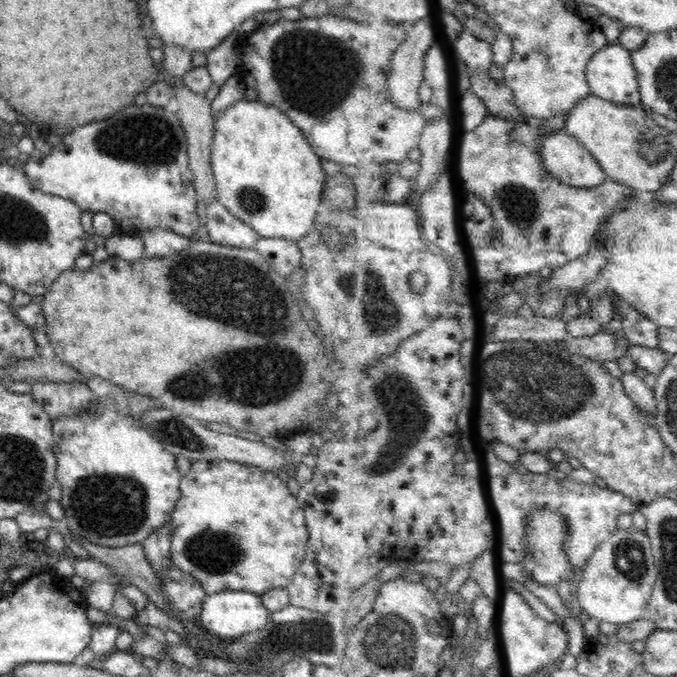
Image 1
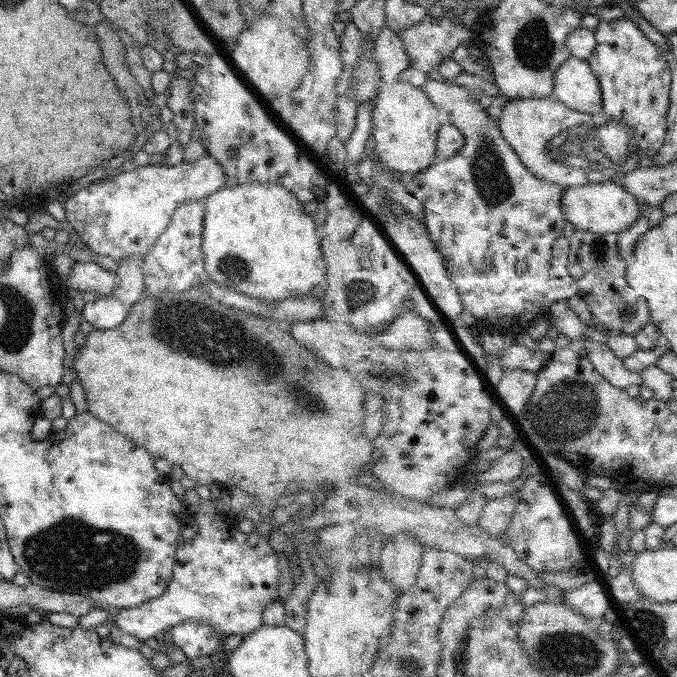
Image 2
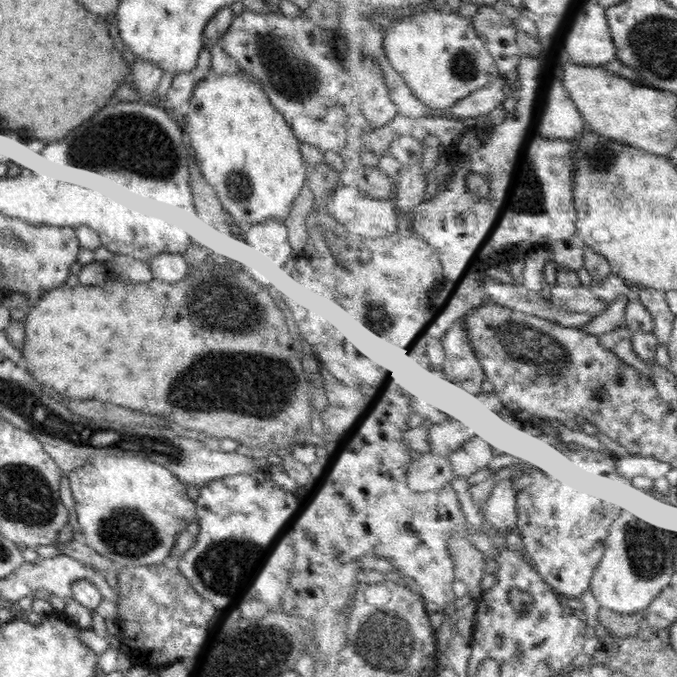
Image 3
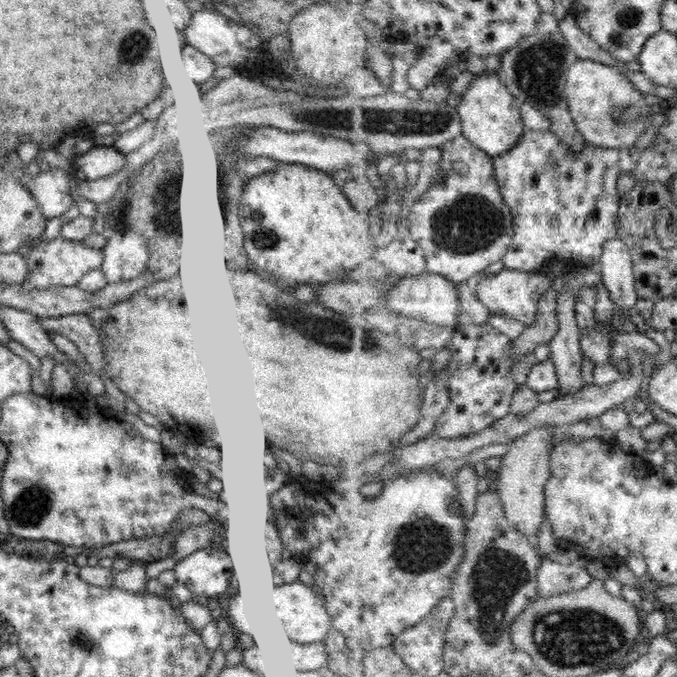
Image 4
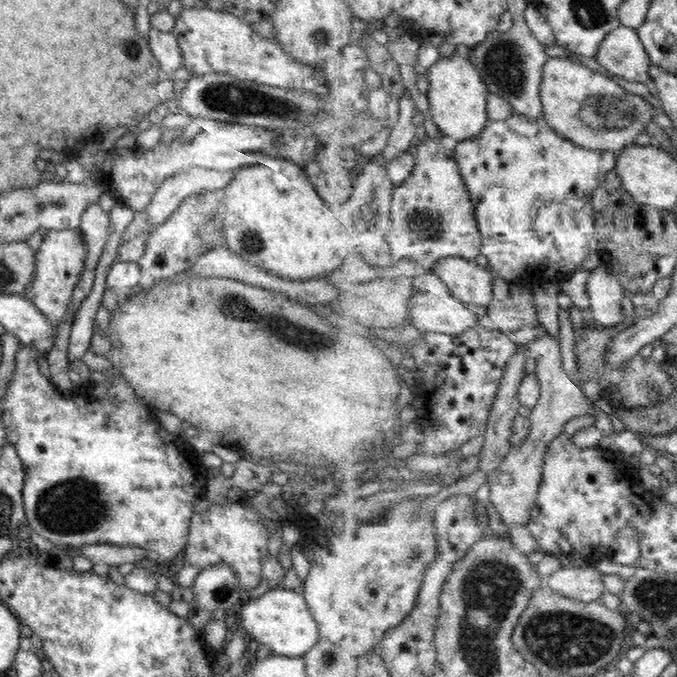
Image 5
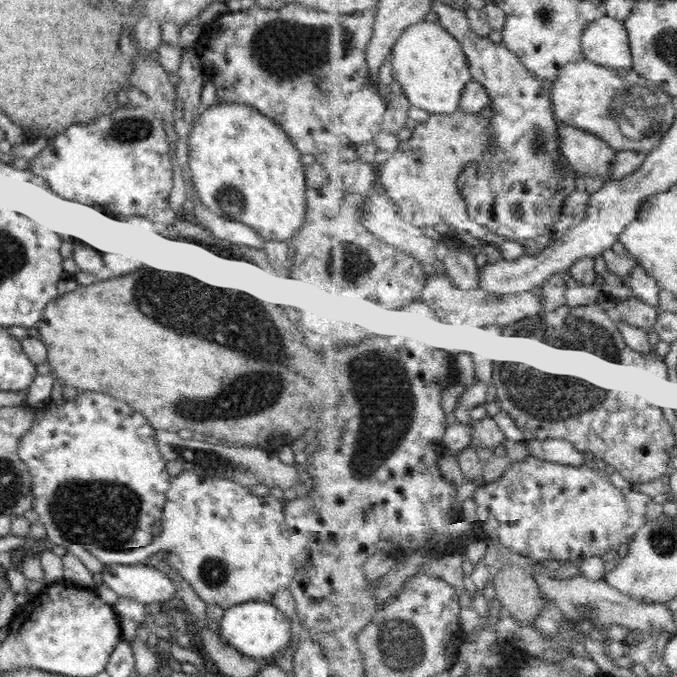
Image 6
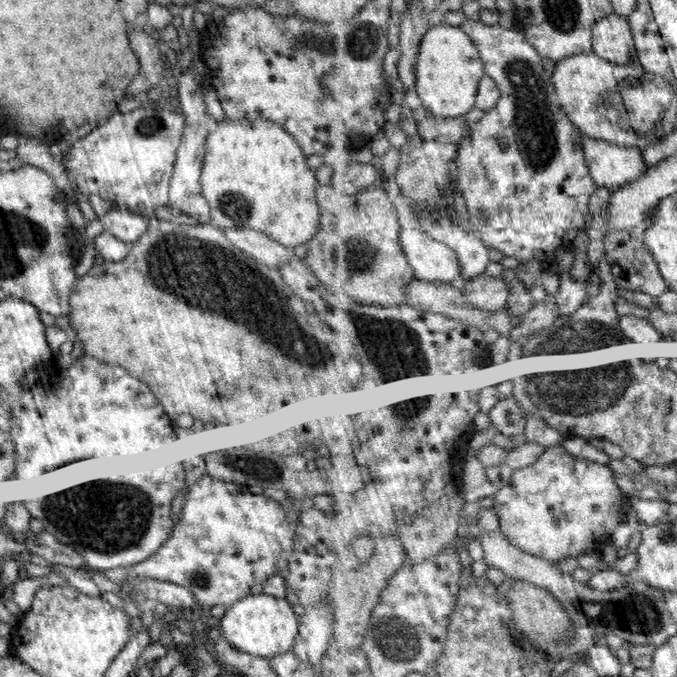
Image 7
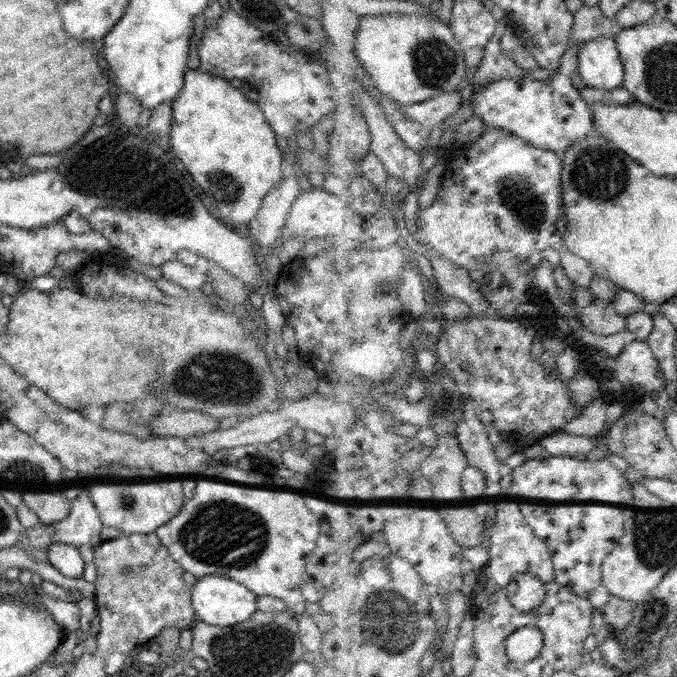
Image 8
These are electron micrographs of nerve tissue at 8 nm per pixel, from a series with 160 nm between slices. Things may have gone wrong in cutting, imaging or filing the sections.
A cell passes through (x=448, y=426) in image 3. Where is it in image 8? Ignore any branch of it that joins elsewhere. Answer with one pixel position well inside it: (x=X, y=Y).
(x=446, y=469)

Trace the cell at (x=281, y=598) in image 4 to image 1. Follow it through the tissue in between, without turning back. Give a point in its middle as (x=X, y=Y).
(x=231, y=613)

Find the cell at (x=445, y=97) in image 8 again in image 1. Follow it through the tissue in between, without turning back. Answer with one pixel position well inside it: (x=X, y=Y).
(x=470, y=112)

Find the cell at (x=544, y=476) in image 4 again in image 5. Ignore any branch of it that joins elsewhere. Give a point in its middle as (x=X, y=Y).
(x=514, y=486)

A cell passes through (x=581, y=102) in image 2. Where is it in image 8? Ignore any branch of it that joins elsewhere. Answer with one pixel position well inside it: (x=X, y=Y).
(x=601, y=66)

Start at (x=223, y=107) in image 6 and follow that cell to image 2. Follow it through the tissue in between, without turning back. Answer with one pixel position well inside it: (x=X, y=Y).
(x=258, y=239)

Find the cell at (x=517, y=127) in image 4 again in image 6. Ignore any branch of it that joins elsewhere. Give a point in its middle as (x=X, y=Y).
(x=430, y=62)

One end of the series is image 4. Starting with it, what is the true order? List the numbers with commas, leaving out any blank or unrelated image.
4, 5, 2, 7, 6, 1, 3, 8

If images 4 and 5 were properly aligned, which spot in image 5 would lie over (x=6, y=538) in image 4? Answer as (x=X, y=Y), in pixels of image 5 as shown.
(x=31, y=541)

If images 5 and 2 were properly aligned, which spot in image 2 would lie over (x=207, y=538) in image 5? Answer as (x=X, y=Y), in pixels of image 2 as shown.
(x=199, y=578)

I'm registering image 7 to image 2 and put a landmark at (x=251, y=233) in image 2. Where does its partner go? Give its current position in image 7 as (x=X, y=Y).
(x=255, y=183)

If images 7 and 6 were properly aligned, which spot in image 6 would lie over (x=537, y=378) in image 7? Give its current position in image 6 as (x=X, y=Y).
(x=523, y=382)

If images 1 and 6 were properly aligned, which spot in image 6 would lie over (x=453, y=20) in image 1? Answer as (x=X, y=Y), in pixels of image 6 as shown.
(x=449, y=1)

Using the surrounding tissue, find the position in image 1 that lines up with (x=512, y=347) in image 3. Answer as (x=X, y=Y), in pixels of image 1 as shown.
(x=493, y=376)

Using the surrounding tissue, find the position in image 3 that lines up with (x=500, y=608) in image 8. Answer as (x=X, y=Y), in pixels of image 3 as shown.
(x=491, y=624)

